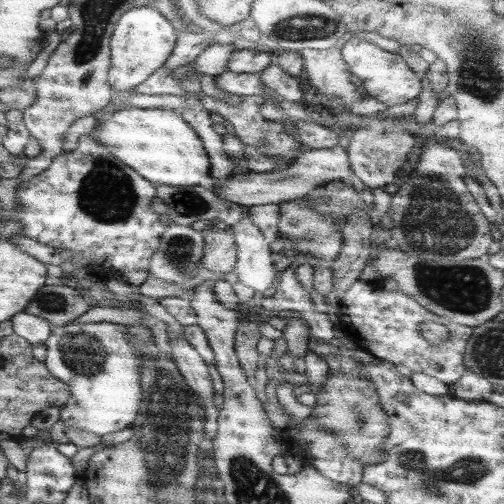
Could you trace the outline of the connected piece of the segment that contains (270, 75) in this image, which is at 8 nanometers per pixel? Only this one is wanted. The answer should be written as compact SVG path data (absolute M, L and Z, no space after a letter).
M272 50L272 60L270 64L261 72L257 72L261 83L264 88L273 90L281 100L287 100L287 102L298 102L301 104L301 88L299 88L299 80L281 72L281 69L276 64L277 53Z

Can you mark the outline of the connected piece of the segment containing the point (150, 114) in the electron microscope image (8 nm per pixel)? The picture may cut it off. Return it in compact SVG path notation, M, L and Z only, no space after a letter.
M127 110L113 111L95 128L95 142L105 146L109 154L121 160L127 168L137 172L151 184L183 187L195 186L209 171L209 158L205 154L197 134L181 118L173 116L173 110Z

